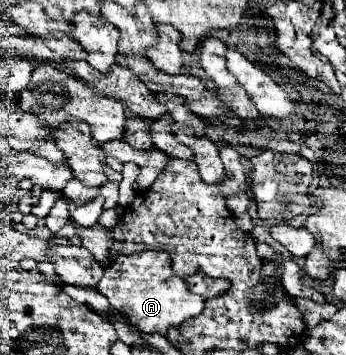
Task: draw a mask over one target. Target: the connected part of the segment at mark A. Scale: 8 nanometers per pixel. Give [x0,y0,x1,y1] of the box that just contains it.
[98,251,204,335]

